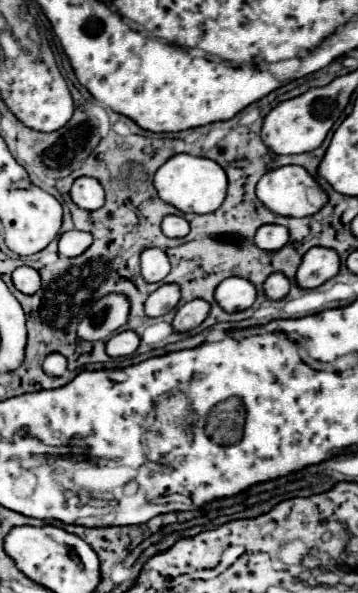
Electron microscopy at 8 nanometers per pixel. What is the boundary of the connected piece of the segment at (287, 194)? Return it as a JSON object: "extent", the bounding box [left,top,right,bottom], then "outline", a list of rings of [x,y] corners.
{"extent":[256,165,328,217],"outline":[[[286,165],[268,171],[262,175],[262,179],[256,185],[256,197],[274,213],[286,215],[286,217],[308,217],[312,213],[318,213],[326,203],[328,195],[318,185],[318,181],[300,165]]]}

